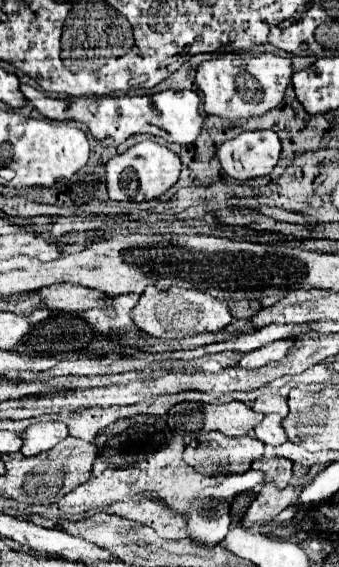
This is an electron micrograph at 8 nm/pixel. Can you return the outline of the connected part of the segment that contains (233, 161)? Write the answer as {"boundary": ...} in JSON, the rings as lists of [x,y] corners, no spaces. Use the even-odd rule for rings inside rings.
{"boundary":[[[272,130],[242,132],[218,148],[224,172],[234,180],[268,176],[280,160],[280,140]]]}

